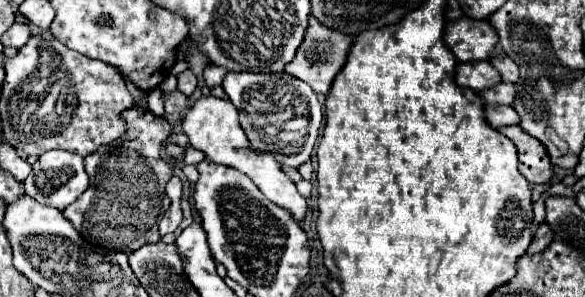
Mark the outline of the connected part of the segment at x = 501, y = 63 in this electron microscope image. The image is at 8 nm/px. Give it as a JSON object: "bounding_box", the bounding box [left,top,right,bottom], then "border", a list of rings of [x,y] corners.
{"bounding_box":[490,56,518,82],"border":[[[492,56],[490,64],[500,72],[502,82],[516,82],[518,80],[518,66],[508,56]]]}

